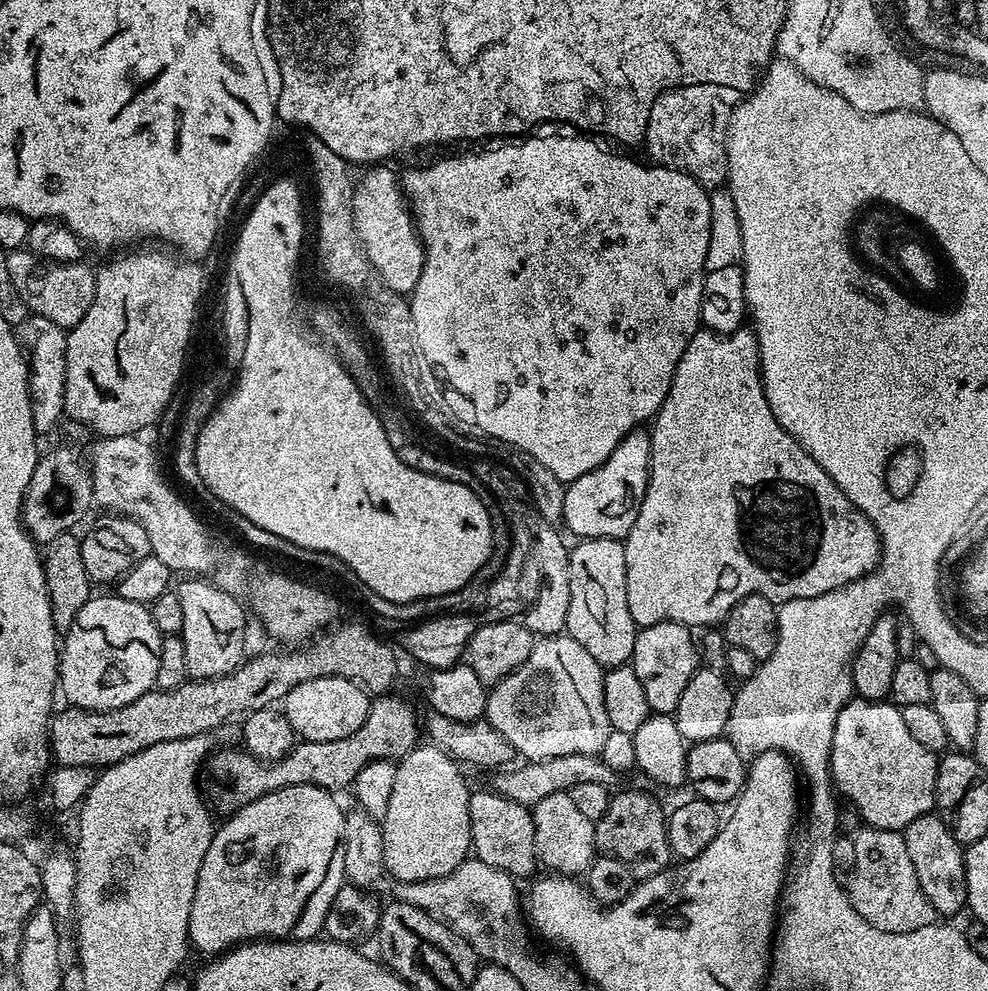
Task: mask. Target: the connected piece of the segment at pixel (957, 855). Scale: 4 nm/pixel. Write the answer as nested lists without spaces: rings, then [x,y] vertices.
[[[929,814],[914,818],[902,830],[906,851],[910,853],[910,862],[914,862],[914,874],[918,874],[918,886],[922,894],[934,906],[934,910],[944,918],[952,918],[955,912],[965,911],[967,898],[967,866],[965,849],[950,834],[948,824],[939,814]]]

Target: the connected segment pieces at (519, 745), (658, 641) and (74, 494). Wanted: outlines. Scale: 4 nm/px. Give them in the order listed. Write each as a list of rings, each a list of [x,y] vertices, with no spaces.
[[[567,634],[558,636],[545,636],[537,639],[533,643],[530,650],[530,658],[526,658],[526,662],[522,662],[522,666],[518,666],[518,670],[514,670],[506,678],[502,678],[499,682],[491,685],[488,694],[488,707],[486,709],[486,719],[494,730],[498,730],[502,738],[506,738],[506,742],[510,742],[513,749],[517,753],[524,755],[525,761],[541,760],[542,758],[554,758],[562,754],[590,754],[597,755],[602,750],[602,746],[606,746],[606,738],[612,732],[610,726],[610,718],[606,718],[606,706],[604,705],[604,673],[605,669],[601,668],[598,662],[594,662],[594,658],[590,658],[590,654],[586,654],[586,650],[582,650],[582,646],[578,646],[576,639]]]
[[[670,623],[637,631],[630,663],[634,674],[638,674],[638,682],[642,682],[642,691],[646,693],[646,702],[653,713],[675,713],[682,690],[686,690],[686,682],[690,682],[696,669],[701,667],[697,641],[692,641],[688,632],[691,631],[685,625]]]
[[[56,448],[37,459],[36,469],[20,508],[24,531],[37,545],[49,544],[58,534],[72,532],[75,524],[93,507],[92,478],[89,469],[68,448]]]

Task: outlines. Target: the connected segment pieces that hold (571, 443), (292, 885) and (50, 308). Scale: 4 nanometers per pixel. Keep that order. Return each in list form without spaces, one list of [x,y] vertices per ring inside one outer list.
[[[572,134],[576,136],[532,136],[521,139],[519,142],[504,142],[501,148],[488,148],[485,152],[468,152],[465,156],[444,156],[425,168],[412,168],[408,173],[403,173],[402,187],[404,195],[410,205],[410,211],[416,222],[416,230],[420,234],[420,240],[424,243],[424,269],[422,278],[418,278],[418,286],[410,294],[410,303],[414,314],[414,326],[418,333],[418,342],[422,346],[422,354],[442,377],[443,383],[448,384],[456,392],[461,392],[472,403],[472,412],[476,415],[475,427],[485,436],[493,436],[502,442],[510,442],[510,446],[518,446],[526,450],[546,470],[554,473],[554,478],[565,482],[574,481],[584,474],[589,474],[596,467],[602,467],[610,458],[619,443],[641,426],[647,425],[655,417],[656,411],[662,406],[666,394],[670,390],[670,382],[674,378],[674,370],[686,350],[690,338],[694,338],[696,332],[701,331],[700,311],[702,310],[702,290],[704,289],[704,273],[707,260],[707,246],[710,245],[711,206],[709,189],[703,184],[687,180],[678,175],[676,168],[665,168],[639,164],[628,156],[619,156],[616,152],[607,152],[595,144],[595,139],[584,134]]]
[[[288,784],[285,788],[279,788],[268,792],[262,798],[242,806],[231,816],[223,821],[224,825],[217,827],[212,833],[210,850],[206,850],[206,858],[202,858],[202,870],[198,870],[198,886],[194,886],[194,902],[190,906],[190,926],[188,927],[188,943],[193,949],[205,952],[205,957],[212,958],[217,954],[223,954],[238,944],[246,944],[254,940],[274,940],[288,938],[293,935],[296,923],[300,920],[300,908],[308,904],[308,892],[316,888],[324,880],[332,859],[337,859],[344,839],[345,809],[340,809],[340,804],[335,795],[320,787],[319,784]]]
[[[21,250],[8,253],[6,266],[14,281],[14,290],[18,290],[18,298],[22,298],[29,313],[50,318],[54,326],[65,330],[76,328],[94,302],[96,273],[91,267],[88,269],[84,262],[57,264],[54,260],[42,260],[33,252]]]

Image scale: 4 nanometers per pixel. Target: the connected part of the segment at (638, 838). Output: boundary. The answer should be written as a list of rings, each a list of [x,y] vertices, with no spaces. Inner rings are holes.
[[[616,792],[606,814],[595,821],[596,846],[601,853],[618,858],[630,866],[632,875],[647,878],[669,867],[672,848],[668,845],[668,820],[664,808],[644,792]]]

